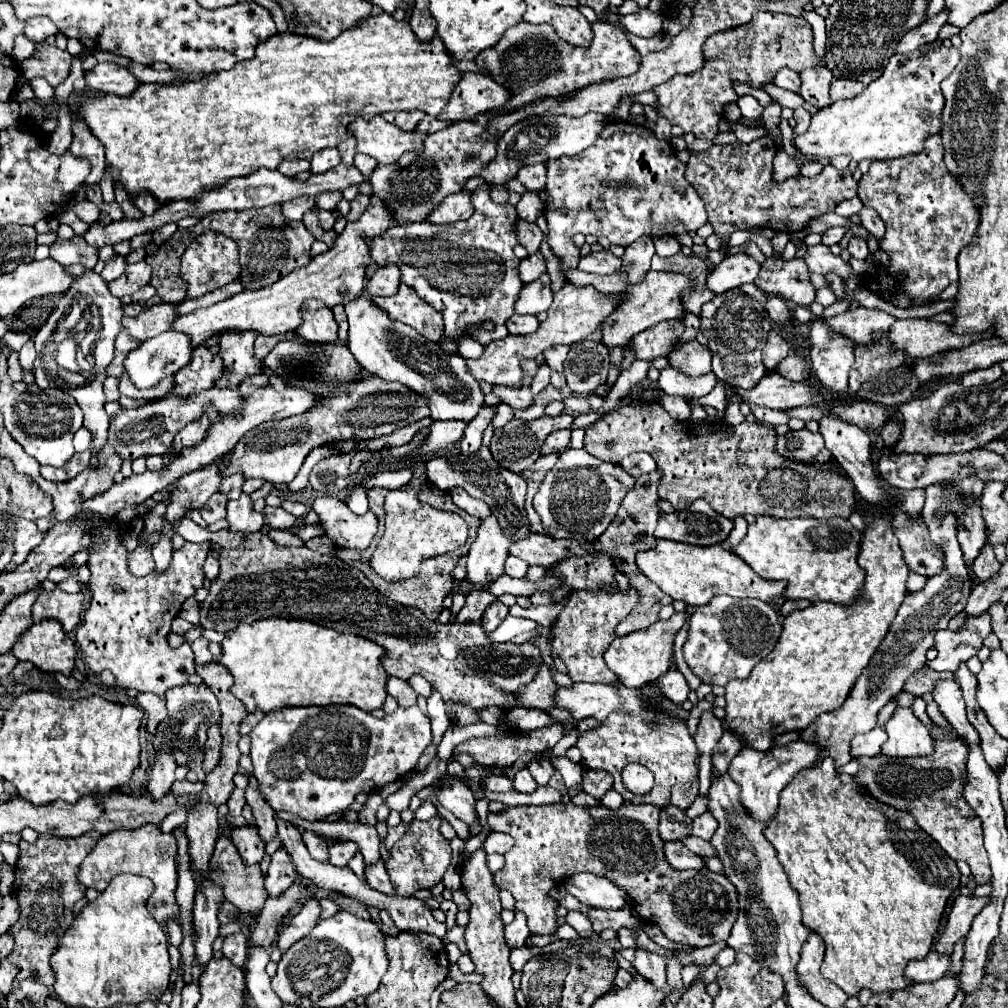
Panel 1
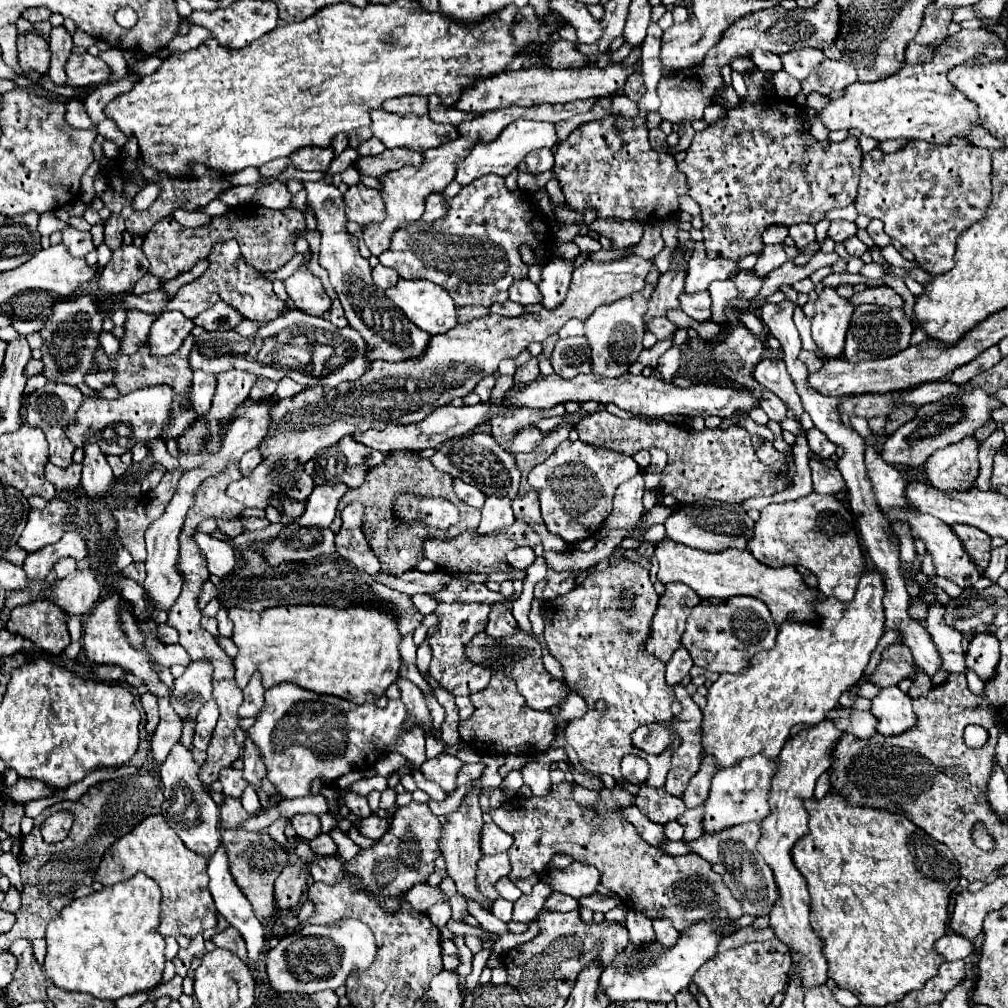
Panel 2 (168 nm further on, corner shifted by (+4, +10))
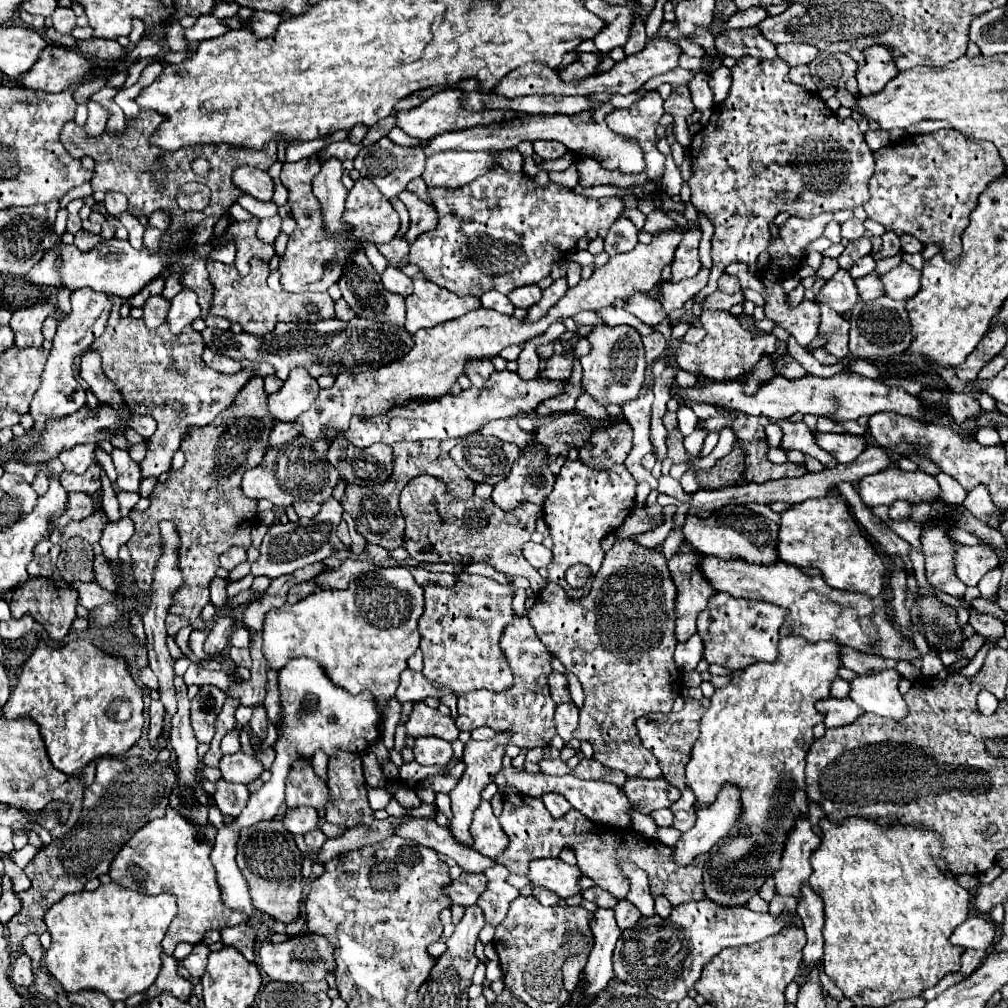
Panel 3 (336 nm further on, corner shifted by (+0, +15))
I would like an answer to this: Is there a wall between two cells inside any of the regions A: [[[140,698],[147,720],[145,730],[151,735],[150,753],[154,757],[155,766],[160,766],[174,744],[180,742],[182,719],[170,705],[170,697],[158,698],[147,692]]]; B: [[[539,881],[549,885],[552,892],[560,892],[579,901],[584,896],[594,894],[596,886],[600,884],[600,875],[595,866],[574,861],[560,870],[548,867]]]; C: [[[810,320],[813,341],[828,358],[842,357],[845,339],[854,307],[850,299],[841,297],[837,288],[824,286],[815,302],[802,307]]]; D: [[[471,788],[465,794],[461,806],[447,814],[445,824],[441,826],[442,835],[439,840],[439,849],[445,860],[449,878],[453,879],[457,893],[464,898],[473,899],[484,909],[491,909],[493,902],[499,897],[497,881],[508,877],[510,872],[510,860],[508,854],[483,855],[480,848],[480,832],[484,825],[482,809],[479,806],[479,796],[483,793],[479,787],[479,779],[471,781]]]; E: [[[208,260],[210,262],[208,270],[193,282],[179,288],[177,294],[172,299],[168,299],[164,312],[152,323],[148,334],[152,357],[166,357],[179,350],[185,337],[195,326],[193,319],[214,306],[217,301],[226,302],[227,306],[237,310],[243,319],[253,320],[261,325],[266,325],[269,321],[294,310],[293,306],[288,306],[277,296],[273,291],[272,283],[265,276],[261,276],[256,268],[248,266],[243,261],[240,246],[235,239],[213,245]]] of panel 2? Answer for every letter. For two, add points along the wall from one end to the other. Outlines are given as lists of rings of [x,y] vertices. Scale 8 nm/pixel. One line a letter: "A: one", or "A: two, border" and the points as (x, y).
A: two, border (158, 698), (157, 714), (159, 719), (151, 735)
B: one
C: one
D: two, border (483, 855), (476, 864), (476, 878), (478, 889), (487, 900), (488, 908)
E: two, border (164, 311), (176, 309), (192, 319)

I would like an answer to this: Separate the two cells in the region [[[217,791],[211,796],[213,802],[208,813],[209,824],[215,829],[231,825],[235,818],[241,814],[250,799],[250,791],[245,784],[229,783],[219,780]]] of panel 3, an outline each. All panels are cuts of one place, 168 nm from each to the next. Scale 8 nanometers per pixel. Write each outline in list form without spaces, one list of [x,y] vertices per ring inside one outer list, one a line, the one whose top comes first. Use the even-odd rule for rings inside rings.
[[[219,780],[216,784],[217,791],[211,796],[211,800],[223,815],[238,817],[250,799],[250,791],[245,784],[229,783]]]
[[[212,804],[212,807],[210,807],[210,813],[208,813],[209,818],[209,824],[213,825],[215,829],[221,829],[222,827],[231,825],[234,823],[235,818],[234,817],[228,817],[228,815],[223,815],[221,811],[219,811],[219,808]]]

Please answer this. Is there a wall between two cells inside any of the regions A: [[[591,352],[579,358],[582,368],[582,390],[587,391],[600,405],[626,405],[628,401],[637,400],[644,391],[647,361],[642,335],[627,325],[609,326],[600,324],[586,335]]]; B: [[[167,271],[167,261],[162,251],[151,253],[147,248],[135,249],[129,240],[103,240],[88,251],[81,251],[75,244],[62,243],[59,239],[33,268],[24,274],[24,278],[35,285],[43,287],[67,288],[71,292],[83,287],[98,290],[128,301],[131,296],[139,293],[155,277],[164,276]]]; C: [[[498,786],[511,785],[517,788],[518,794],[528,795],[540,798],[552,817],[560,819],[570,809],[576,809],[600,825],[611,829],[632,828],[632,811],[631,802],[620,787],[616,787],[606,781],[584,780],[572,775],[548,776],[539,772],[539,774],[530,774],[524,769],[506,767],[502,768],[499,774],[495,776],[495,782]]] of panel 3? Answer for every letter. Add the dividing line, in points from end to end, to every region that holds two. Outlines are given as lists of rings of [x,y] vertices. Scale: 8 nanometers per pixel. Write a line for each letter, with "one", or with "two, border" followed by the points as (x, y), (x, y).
A: one
B: one
C: two, border (540, 798), (545, 792), (558, 791), (572, 808)

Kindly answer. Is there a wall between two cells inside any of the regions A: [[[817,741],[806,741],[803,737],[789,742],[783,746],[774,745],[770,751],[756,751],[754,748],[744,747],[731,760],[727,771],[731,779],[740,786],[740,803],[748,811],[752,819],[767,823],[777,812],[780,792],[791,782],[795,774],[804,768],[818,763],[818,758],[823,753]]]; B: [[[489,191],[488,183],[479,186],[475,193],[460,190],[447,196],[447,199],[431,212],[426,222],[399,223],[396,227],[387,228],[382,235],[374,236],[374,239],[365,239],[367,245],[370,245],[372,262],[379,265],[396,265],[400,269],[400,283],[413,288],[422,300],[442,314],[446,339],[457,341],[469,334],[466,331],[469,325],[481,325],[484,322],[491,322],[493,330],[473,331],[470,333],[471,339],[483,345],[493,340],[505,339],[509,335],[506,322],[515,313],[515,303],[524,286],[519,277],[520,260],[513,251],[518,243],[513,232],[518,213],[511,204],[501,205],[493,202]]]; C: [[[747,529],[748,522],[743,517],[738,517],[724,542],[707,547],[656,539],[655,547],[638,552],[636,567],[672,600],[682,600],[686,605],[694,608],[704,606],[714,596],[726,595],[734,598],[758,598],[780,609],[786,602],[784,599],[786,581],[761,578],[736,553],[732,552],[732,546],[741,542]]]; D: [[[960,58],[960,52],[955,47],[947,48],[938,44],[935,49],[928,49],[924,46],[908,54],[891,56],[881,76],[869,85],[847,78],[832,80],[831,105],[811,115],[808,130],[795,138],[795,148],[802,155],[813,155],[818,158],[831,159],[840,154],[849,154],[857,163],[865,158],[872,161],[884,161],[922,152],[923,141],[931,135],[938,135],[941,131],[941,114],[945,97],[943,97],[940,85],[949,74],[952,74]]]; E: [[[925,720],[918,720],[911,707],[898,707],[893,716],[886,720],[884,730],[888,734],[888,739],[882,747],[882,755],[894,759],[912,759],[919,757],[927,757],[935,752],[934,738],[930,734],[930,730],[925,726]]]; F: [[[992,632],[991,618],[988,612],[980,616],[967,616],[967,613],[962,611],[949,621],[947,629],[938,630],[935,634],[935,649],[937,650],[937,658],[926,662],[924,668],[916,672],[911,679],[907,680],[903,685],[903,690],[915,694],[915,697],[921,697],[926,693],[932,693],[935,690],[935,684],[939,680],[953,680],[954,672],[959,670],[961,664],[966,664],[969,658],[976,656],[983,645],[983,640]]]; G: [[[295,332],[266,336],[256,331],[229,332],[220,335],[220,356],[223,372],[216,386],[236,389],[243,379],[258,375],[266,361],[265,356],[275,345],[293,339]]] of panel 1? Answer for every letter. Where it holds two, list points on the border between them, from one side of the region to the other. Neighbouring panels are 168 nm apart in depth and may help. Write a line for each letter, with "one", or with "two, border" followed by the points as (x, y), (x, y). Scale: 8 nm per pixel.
A: one
B: two, border (472, 193), (470, 196), (472, 210), (466, 219), (453, 223), (432, 223), (426, 221)
C: one
D: two, border (866, 85), (853, 97), (841, 98), (832, 102)
E: one
F: two, border (925, 665), (928, 669), (934, 671), (948, 670), (953, 673)
G: two, border (259, 333), (252, 343), (252, 353), (263, 362)

